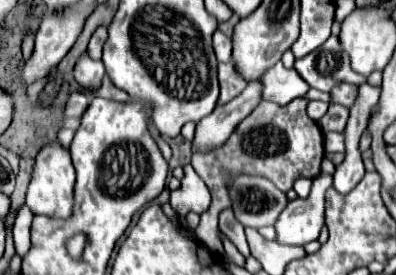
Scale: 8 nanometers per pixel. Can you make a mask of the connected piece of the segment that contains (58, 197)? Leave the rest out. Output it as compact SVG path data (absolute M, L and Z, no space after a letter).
M58 141L44 145L32 167L32 177L26 193L26 205L34 211L34 215L48 215L48 217L60 217L66 219L72 213L74 203L74 167L68 149L64 149Z

